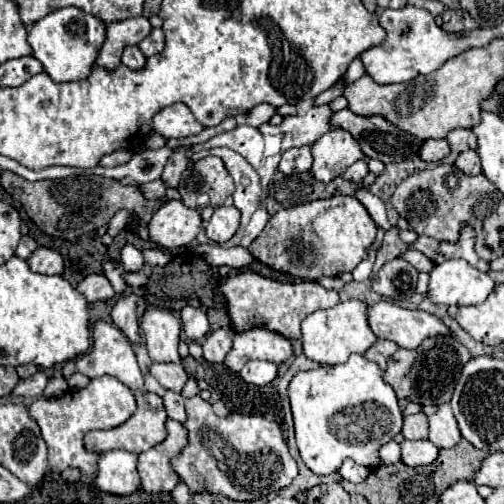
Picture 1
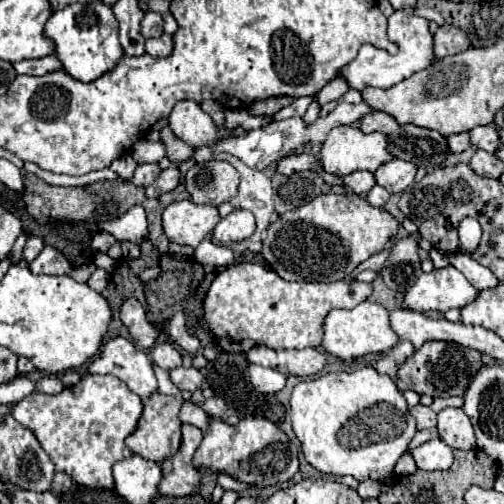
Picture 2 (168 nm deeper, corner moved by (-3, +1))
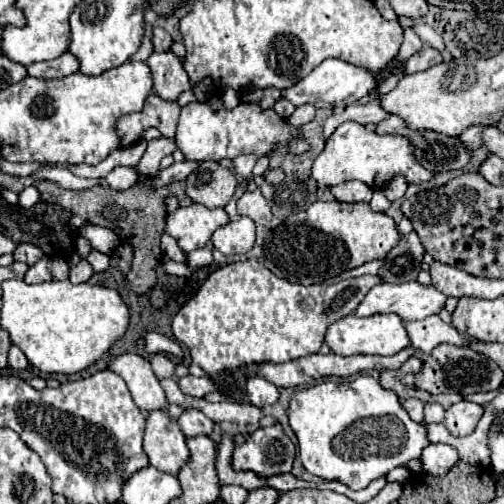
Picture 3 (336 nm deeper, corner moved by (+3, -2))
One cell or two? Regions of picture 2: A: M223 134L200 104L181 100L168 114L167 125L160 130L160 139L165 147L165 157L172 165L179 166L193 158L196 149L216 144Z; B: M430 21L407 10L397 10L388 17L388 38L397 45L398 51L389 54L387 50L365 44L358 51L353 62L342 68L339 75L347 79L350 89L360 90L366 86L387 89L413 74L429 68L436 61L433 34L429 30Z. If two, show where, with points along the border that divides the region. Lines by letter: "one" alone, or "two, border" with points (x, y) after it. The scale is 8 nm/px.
A: two, border (166, 126), (178, 137), (196, 148)
B: one

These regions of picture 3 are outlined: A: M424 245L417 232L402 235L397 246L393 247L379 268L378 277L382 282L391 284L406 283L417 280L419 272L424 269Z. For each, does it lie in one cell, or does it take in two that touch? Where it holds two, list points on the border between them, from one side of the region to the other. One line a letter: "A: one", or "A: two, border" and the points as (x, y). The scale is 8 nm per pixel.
A: one

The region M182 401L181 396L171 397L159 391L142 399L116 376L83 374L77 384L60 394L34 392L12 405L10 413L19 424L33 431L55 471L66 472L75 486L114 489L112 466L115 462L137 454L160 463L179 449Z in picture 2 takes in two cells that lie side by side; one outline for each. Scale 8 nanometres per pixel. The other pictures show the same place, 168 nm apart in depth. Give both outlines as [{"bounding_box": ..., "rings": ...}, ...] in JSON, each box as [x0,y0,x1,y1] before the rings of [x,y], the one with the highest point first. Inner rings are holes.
[{"bounding_box":[10,374,142,489],"rings":[[[83,374],[77,384],[60,394],[34,392],[12,405],[10,413],[19,424],[33,431],[55,471],[66,472],[75,486],[114,489],[112,466],[120,459],[132,456],[125,445],[125,437],[135,431],[142,412],[142,398],[116,376]]]},{"bounding_box":[125,391,182,462],"rings":[[[159,391],[142,399],[143,412],[139,417],[135,431],[125,437],[125,445],[132,454],[137,454],[152,462],[163,462],[164,458],[172,456],[179,449],[181,442],[181,425],[179,411],[182,406],[182,397],[171,397],[161,394]]]}]

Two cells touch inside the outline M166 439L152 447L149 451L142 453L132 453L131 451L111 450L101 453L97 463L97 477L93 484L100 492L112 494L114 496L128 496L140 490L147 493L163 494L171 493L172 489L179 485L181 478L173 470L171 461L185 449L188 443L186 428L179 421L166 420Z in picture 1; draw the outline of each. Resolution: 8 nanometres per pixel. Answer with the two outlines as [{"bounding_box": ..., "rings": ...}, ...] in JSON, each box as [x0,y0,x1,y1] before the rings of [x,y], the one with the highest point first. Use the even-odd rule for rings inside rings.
[{"bounding_box":[138,420,188,493],"rings":[[[166,420],[166,439],[149,451],[138,454],[141,488],[147,493],[171,493],[181,478],[173,470],[171,461],[185,449],[188,443],[186,428],[179,421]]]},{"bounding_box":[92,450,141,496],"rings":[[[111,450],[101,453],[97,463],[97,477],[92,482],[100,492],[114,496],[128,496],[141,489],[138,454],[131,451]]]}]

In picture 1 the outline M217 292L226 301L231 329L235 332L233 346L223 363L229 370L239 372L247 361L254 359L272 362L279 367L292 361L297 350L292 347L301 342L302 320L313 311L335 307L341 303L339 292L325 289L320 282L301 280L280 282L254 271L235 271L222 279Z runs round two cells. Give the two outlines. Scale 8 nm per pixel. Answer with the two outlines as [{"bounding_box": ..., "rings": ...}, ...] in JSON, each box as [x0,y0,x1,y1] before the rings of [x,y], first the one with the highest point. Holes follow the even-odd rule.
[{"bounding_box":[217,269,341,344],"rings":[[[247,269],[235,271],[222,279],[217,292],[226,301],[225,309],[235,334],[249,331],[253,327],[262,327],[286,337],[294,344],[301,342],[301,324],[305,317],[313,311],[335,307],[337,303],[341,303],[339,292],[325,289],[320,286],[320,282],[280,282]]]},{"bounding_box":[223,327,297,372],"rings":[[[262,327],[235,334],[233,346],[223,363],[229,370],[239,372],[247,361],[254,359],[272,362],[279,367],[292,361],[297,350],[291,340]]]}]

